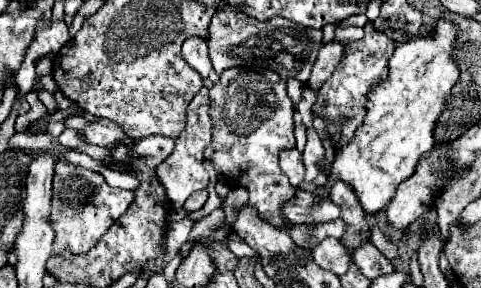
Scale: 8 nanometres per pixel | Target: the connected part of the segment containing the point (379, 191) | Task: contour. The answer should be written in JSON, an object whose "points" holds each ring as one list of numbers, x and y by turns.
{"points":[[439,20,433,38,413,36,411,42,407,40,395,48,387,80,371,90,361,126,355,130,353,140,335,154,329,182,313,190,317,200,329,198,331,186,341,180,353,188,363,212,377,216,389,204,391,196,395,196,395,188,413,176,419,158,435,144,435,122,443,112,443,102,449,98,453,84,459,80,459,68,451,56,455,36,455,24]]}

